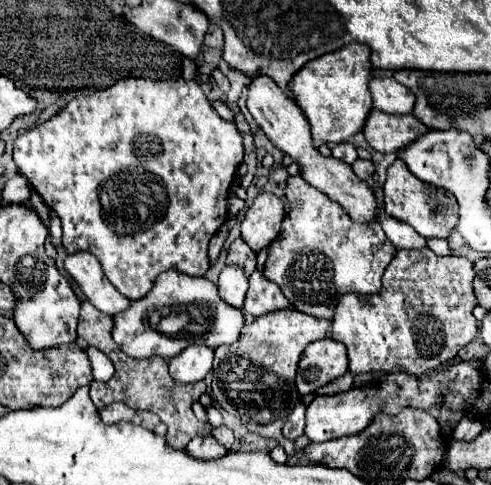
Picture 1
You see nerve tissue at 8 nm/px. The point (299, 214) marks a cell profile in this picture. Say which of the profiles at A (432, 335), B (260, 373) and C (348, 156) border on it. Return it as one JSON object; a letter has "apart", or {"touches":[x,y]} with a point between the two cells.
{"A":{"touches":[364,294]},"B":{"touches":[309,314]},"C":"apart"}

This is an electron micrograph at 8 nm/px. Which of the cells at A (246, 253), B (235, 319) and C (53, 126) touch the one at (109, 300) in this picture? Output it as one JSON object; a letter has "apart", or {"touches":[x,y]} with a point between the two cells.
{"A":"apart","B":{"touches":[122,310]},"C":{"touches":[102,271]}}

